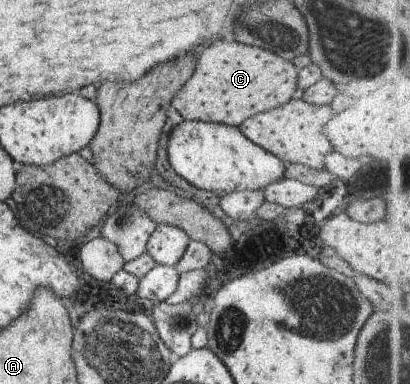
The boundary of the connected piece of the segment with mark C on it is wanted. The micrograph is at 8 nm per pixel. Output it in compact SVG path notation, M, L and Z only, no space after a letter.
M216 41L202 53L194 75L172 99L171 106L185 120L239 127L245 119L292 100L297 89L298 71L292 61L282 59L268 49L240 45L236 41Z

